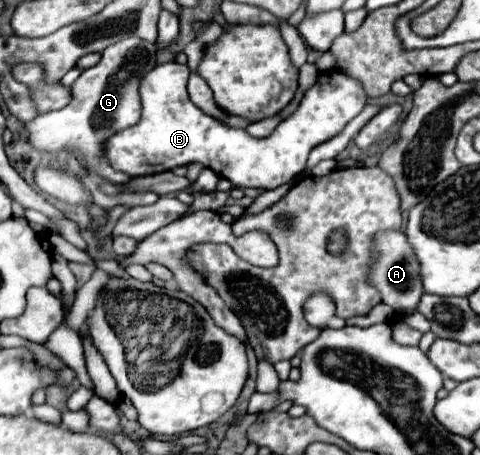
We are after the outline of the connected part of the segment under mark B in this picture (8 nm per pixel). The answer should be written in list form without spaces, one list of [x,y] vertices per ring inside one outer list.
[[[174,61],[156,65],[144,75],[144,79],[140,81],[140,89],[138,89],[140,91],[140,103],[142,103],[140,123],[136,127],[126,129],[126,131],[114,133],[102,145],[104,157],[108,159],[108,163],[116,171],[122,171],[130,177],[144,177],[144,175],[156,175],[156,173],[172,171],[180,165],[202,163],[204,167],[216,171],[220,177],[228,179],[232,183],[232,187],[238,187],[238,189],[246,189],[246,187],[274,189],[278,185],[292,181],[296,175],[300,175],[306,167],[308,153],[316,145],[338,135],[346,127],[346,123],[352,121],[364,109],[364,103],[368,99],[358,81],[342,75],[340,71],[324,71],[320,75],[318,83],[306,91],[296,113],[292,113],[286,121],[282,121],[268,139],[252,139],[244,129],[230,129],[230,127],[218,123],[216,119],[208,117],[206,113],[202,113],[188,99],[188,93],[186,93],[188,79],[190,79],[190,67],[188,65],[176,65]]]

